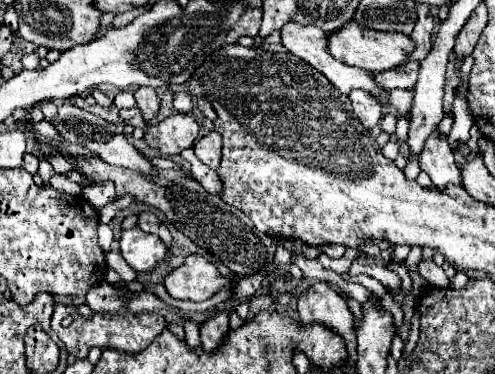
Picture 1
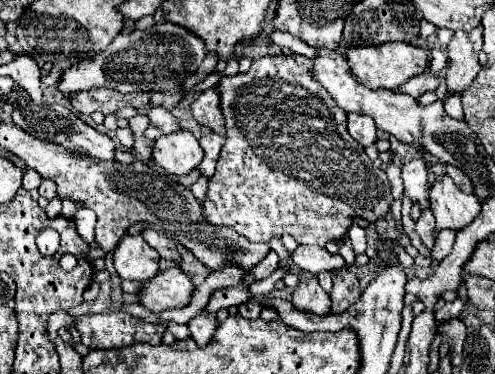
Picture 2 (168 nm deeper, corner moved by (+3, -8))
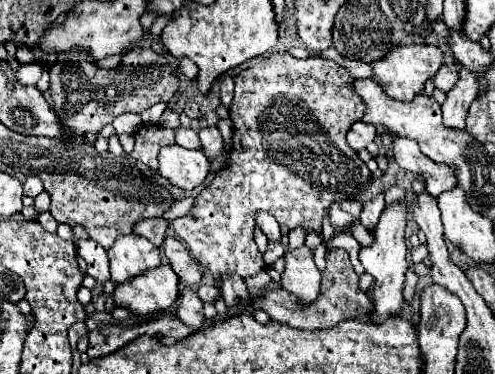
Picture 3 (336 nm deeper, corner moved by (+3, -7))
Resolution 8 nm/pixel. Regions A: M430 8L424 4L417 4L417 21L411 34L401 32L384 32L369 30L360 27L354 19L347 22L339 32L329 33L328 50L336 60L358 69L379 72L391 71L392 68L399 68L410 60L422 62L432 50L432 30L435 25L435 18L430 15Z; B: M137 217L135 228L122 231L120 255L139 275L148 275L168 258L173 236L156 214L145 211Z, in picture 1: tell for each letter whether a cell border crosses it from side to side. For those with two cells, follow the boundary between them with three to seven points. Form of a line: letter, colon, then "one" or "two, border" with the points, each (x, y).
A: two, border (409, 35), (414, 43), (414, 48), (407, 57), (407, 62)
B: two, border (137, 226), (157, 236), (167, 248)

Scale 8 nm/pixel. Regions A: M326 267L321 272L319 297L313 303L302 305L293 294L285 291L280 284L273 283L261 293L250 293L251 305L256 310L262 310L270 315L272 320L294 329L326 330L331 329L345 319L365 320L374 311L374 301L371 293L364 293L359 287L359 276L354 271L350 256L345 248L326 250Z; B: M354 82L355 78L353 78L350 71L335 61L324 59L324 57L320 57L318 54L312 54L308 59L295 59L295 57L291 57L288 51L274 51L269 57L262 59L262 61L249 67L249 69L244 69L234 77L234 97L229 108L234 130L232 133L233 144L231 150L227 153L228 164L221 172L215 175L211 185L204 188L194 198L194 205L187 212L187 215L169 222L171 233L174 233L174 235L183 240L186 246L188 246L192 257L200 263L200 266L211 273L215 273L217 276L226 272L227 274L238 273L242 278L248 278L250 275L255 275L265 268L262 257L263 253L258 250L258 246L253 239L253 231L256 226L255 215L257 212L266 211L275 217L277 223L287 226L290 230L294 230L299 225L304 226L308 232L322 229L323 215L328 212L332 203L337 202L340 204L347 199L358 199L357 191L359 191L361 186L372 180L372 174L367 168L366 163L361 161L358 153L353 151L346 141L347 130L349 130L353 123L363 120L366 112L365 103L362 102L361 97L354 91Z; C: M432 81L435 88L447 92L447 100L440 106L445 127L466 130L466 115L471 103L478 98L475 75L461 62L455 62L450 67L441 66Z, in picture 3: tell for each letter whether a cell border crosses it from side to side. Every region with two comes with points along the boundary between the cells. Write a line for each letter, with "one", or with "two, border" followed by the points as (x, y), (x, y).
A: one
B: one
C: two, border (454, 64), (459, 76), (448, 92)

